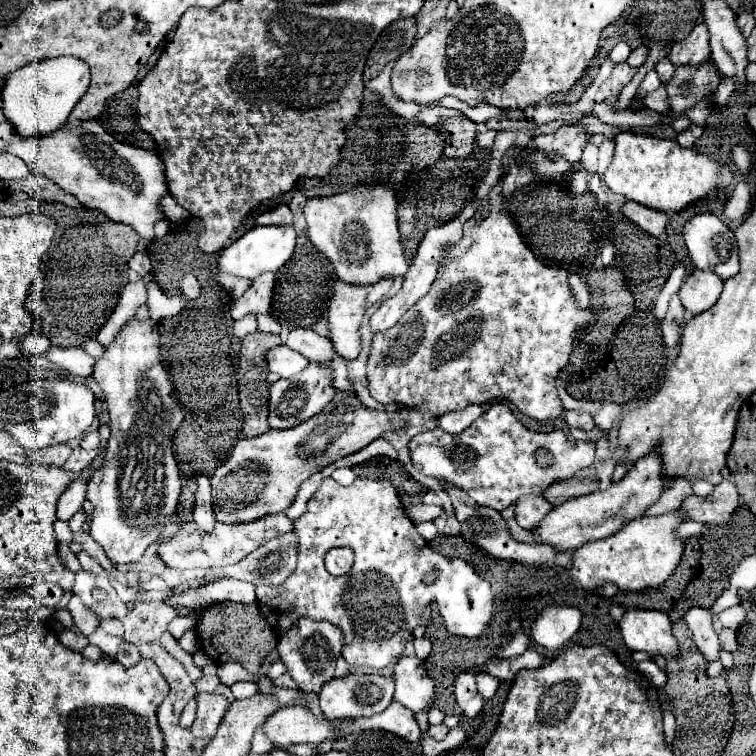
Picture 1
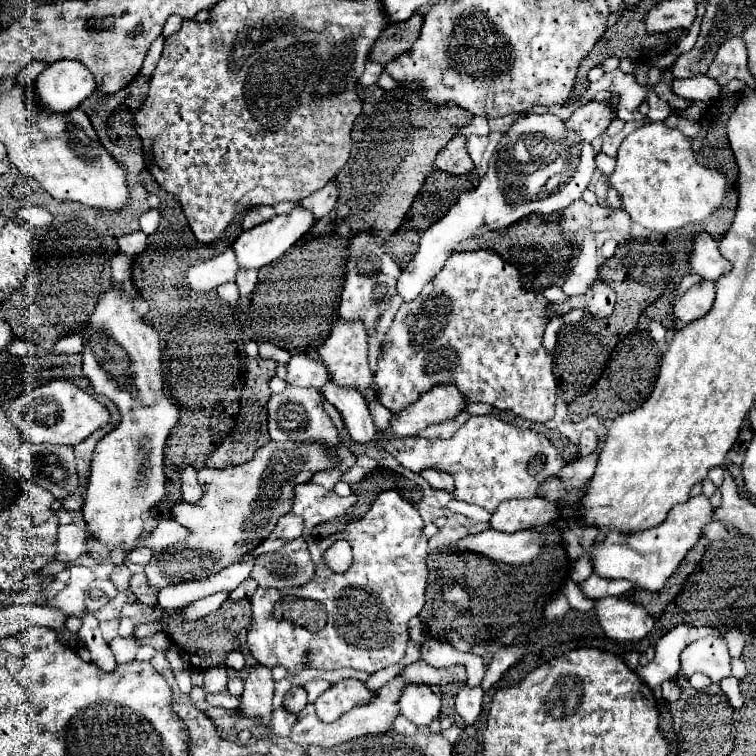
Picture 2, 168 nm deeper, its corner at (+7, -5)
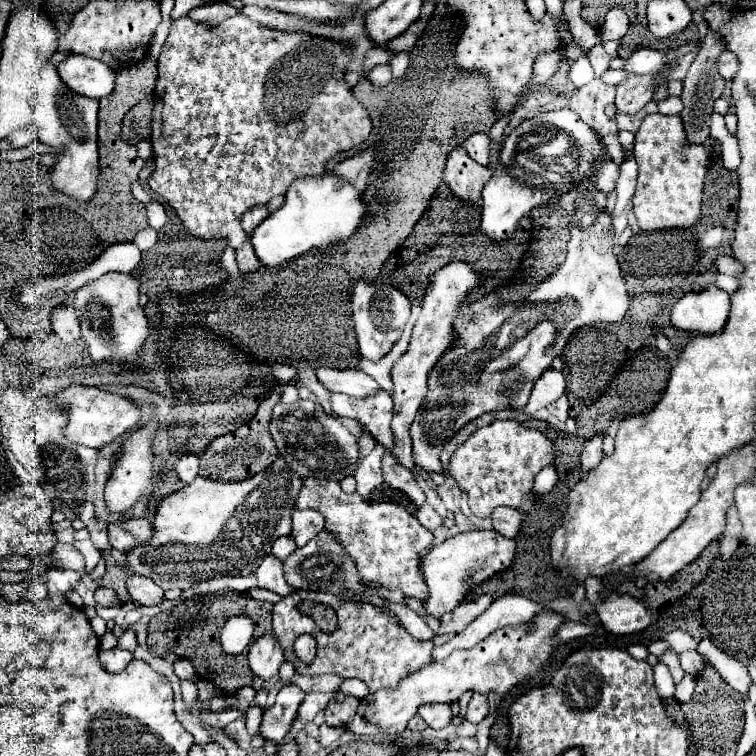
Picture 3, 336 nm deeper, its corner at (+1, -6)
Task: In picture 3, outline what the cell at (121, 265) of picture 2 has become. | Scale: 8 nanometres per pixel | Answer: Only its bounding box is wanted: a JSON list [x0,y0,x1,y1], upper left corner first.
[81,242,141,280]

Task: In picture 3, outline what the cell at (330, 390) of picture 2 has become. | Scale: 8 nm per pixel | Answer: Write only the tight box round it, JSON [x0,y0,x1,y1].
[383,452,425,506]

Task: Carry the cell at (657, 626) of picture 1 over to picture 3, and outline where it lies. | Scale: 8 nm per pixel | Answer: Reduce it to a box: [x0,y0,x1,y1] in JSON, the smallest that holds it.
[587,578,651,634]

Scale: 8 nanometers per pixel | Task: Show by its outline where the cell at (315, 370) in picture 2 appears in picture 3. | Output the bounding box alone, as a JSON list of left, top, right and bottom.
[317,368,381,398]

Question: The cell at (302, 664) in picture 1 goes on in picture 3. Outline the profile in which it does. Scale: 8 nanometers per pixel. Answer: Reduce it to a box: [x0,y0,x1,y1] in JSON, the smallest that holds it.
[259,686,305,744]

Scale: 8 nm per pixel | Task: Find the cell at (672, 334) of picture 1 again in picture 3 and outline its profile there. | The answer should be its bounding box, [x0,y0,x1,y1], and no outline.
[715,274,739,292]

